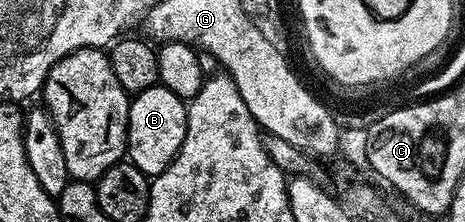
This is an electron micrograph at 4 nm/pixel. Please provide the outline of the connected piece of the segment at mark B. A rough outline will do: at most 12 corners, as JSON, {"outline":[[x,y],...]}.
{"outline":[[158,83],[128,105],[127,159],[162,174],[186,138],[188,110]]}

